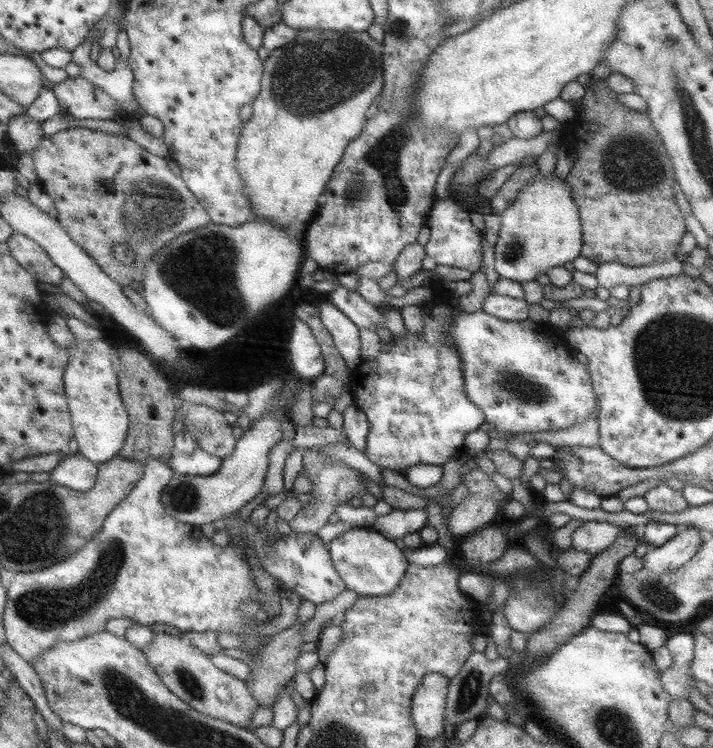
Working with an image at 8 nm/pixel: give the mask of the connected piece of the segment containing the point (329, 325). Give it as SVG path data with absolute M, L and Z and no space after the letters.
M322 300L318 304L319 317L326 330L330 332L340 356L346 364L354 369L363 360L360 356L359 328L344 312L330 300Z

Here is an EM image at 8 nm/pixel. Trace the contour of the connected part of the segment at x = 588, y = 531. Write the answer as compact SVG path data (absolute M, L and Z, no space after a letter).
M584 521L573 532L572 548L580 550L582 554L588 552L592 558L597 554L608 550L621 533L618 525L609 522Z

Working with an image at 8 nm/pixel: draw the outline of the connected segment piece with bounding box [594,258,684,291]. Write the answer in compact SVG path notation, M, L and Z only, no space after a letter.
M676 258L660 263L644 266L628 266L616 261L605 261L598 265L594 274L598 285L611 291L614 286L626 285L628 287L643 286L654 278L668 278L683 273L684 262Z

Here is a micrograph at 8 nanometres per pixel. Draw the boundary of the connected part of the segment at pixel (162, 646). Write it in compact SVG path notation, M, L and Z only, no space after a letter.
M154 634L152 643L146 651L142 651L144 656L152 666L153 670L160 676L160 680L164 681L164 685L183 702L188 703L193 710L199 711L201 714L208 715L212 718L218 718L224 722L229 722L234 726L239 726L246 730L256 732L254 727L249 729L249 724L252 722L252 715L258 709L258 704L254 700L254 696L248 692L245 682L234 678L230 674L226 674L214 666L210 656L195 648L183 637L171 636L170 634Z

